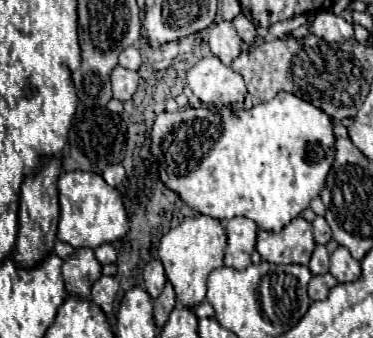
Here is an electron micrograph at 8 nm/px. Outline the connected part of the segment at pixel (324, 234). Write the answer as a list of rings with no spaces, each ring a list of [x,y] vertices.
[[[317,216],[313,220],[313,238],[317,244],[327,244],[331,240],[331,228],[323,216]]]

